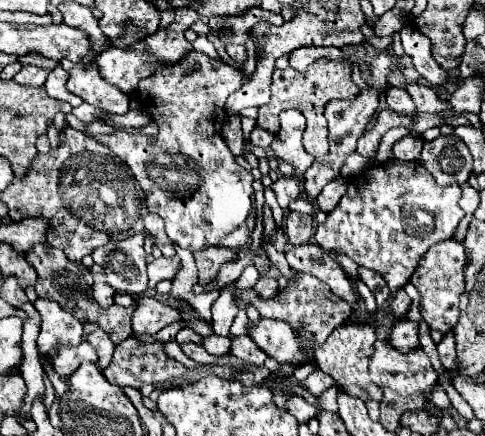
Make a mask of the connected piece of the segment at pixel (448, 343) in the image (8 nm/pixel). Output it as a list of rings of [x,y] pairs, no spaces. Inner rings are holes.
[[[447,332],[443,342],[437,344],[437,352],[439,352],[439,358],[441,358],[441,364],[447,368],[455,366],[455,340],[453,340],[453,332]]]

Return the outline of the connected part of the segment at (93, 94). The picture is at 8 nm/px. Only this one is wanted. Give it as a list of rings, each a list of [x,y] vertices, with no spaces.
[[[61,60],[61,66],[69,72],[67,90],[79,96],[83,102],[107,110],[111,114],[127,114],[129,112],[129,96],[121,92],[119,88],[107,84],[93,64],[89,70],[79,68],[79,64],[73,64],[69,60]]]

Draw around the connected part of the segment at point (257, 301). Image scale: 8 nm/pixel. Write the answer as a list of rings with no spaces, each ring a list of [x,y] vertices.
[[[297,274],[289,286],[279,292],[275,298],[271,300],[263,300],[257,296],[255,290],[241,290],[237,292],[237,304],[239,308],[245,308],[247,304],[253,304],[259,308],[259,314],[265,316],[265,318],[275,318],[275,320],[283,320],[287,324],[291,324],[293,328],[299,328],[301,334],[307,338],[307,340],[313,340],[317,346],[321,346],[327,336],[339,326],[343,324],[349,314],[351,314],[351,306],[341,300],[339,296],[333,296],[333,292],[329,290],[327,284],[323,284],[321,280],[309,276],[309,274]]]

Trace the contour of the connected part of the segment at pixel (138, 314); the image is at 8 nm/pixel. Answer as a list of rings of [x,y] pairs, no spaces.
[[[137,298],[137,308],[131,322],[135,334],[155,334],[167,324],[181,322],[181,310],[153,298]]]

